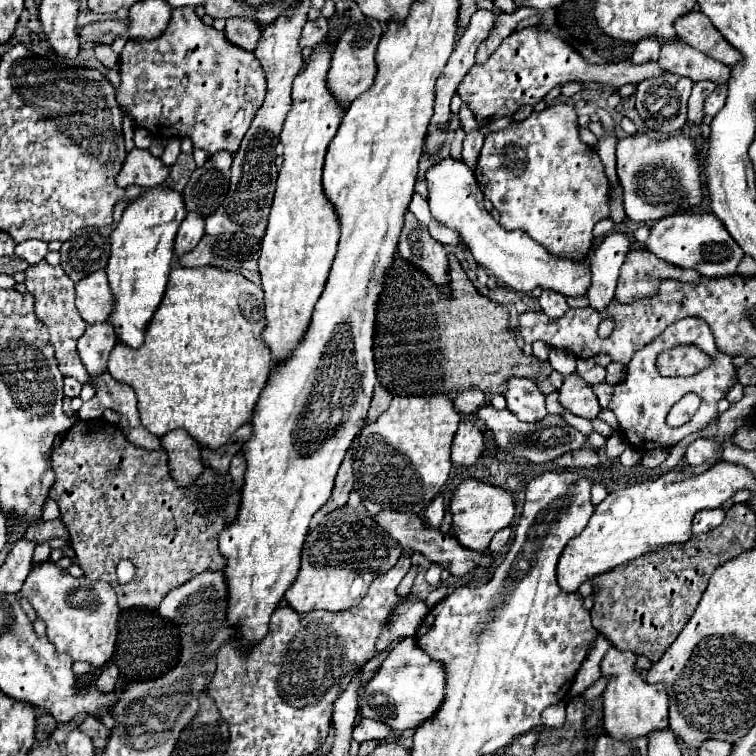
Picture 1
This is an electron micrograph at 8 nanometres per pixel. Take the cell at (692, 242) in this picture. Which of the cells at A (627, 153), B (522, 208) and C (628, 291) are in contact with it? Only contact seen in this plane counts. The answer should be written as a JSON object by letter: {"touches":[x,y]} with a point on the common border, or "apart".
{"A":{"touches":[677,212]},"B":"apart","C":{"touches":[670,262]}}

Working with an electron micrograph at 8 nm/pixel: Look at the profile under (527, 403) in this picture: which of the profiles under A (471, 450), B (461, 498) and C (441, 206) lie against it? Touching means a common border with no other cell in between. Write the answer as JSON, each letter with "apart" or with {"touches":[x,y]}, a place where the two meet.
{"A":"apart","B":"apart","C":"apart"}

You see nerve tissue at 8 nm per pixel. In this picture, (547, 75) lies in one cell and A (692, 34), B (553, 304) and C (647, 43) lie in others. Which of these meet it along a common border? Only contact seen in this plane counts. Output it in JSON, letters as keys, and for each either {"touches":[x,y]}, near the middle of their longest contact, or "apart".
{"A":"apart","B":"apart","C":{"touches":[640,63]}}

